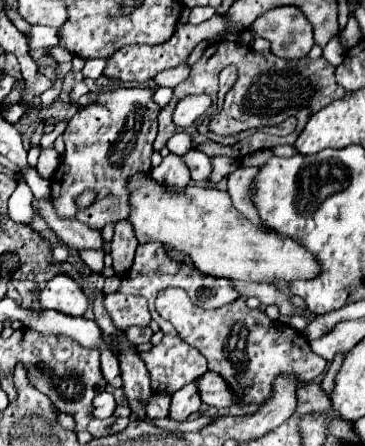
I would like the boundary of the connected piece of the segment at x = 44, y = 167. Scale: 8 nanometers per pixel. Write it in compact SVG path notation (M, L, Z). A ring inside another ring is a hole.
M40 148L40 158L38 158L38 164L36 164L36 170L42 178L48 180L50 174L56 172L58 162L60 162L60 156L54 148Z

